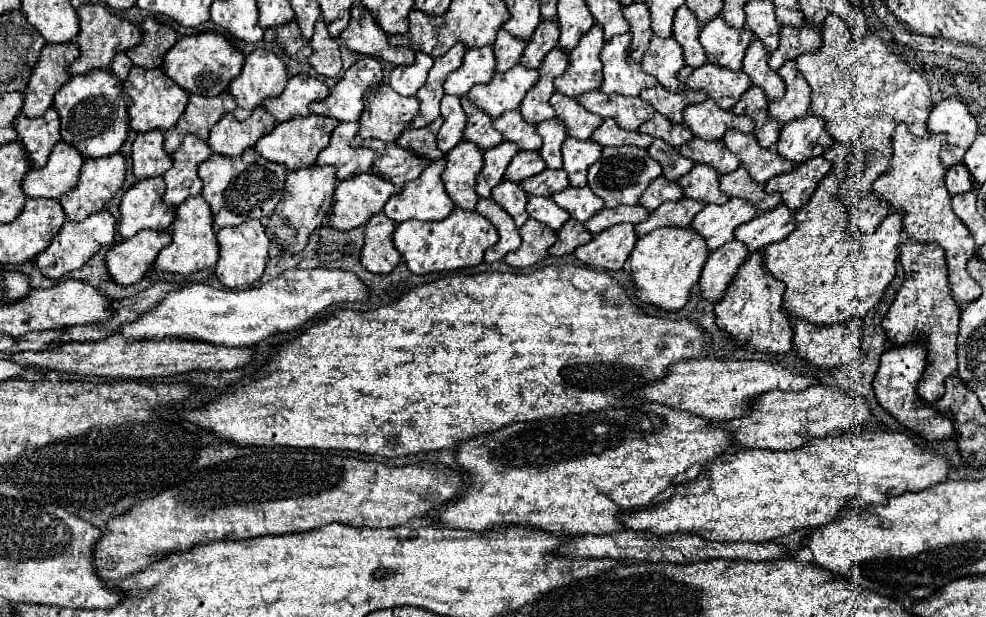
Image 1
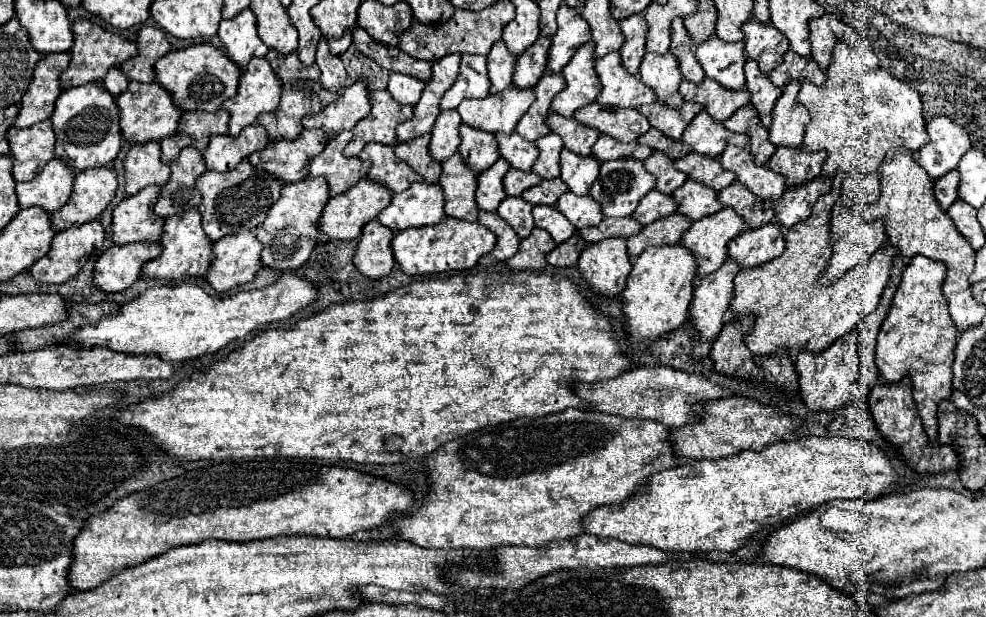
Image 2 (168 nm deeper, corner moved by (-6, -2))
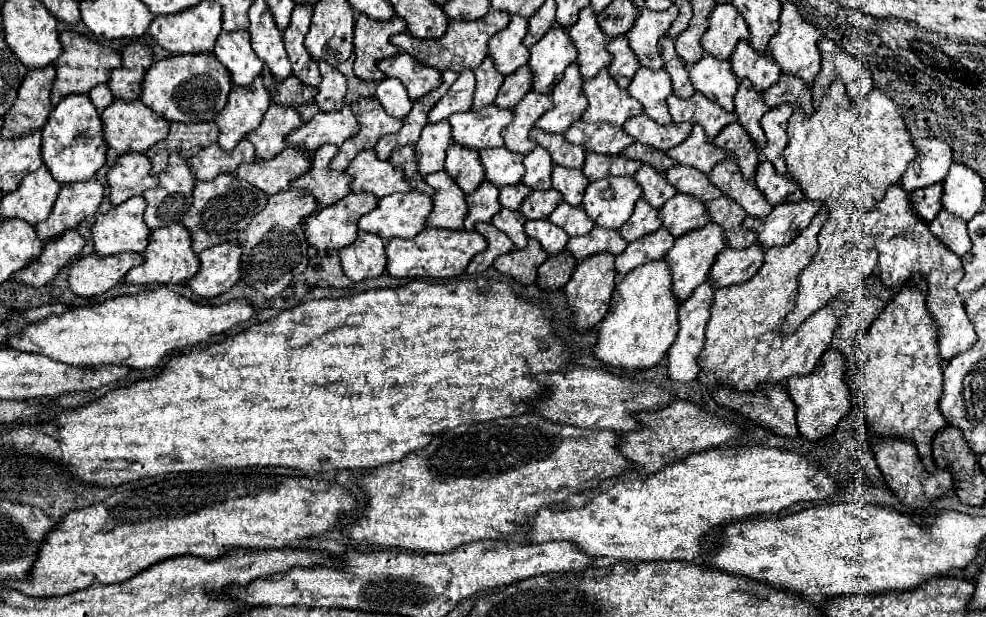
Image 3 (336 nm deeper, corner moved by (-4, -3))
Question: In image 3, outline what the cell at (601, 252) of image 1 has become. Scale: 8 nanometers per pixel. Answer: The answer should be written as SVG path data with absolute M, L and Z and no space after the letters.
M594 254L588 256L586 260L578 262L570 282L566 284L566 296L568 296L568 304L574 310L574 324L578 330L586 330L596 326L598 322L602 322L602 318L606 316L608 308L610 308L610 298L616 286L616 268L614 268L614 254Z

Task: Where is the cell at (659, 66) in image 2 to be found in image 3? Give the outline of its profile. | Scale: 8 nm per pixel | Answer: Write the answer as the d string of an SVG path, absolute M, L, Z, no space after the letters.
M638 68L632 78L632 84L628 86L628 92L636 96L636 100L644 106L644 114L648 114L660 124L672 122L666 104L666 98L672 94L672 80L668 78L668 70Z

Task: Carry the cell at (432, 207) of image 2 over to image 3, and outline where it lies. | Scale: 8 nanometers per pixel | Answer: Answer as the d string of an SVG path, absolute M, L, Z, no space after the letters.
M410 190L406 194L390 194L378 200L378 206L360 218L358 228L378 234L384 240L392 236L412 238L424 226L432 212L432 198Z

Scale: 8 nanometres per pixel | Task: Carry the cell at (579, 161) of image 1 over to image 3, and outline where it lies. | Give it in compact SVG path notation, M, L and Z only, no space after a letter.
M554 166L554 170L552 170L552 188L562 192L564 202L568 202L572 206L582 204L584 188L588 186L588 182L590 180L584 176L582 170L570 170L564 166Z

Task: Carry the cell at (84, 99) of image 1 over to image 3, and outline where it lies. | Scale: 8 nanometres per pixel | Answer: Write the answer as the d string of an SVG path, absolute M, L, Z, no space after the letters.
M68 94L50 112L46 126L42 128L42 158L50 174L60 184L90 180L106 164L108 144L104 140L104 128L96 106L88 94Z

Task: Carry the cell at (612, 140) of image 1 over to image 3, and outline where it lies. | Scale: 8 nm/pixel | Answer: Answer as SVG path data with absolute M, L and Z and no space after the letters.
M586 152L586 162L582 172L590 178L604 178L604 176L632 176L642 166L640 160L628 160L622 154L618 156L606 156L596 152Z

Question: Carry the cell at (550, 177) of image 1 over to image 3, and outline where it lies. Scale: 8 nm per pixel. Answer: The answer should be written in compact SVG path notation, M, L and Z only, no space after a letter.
M550 188L550 190L532 190L528 194L528 198L524 198L524 202L520 206L520 212L528 220L548 218L552 214L552 210L560 204L560 200L562 200L562 194L554 188Z

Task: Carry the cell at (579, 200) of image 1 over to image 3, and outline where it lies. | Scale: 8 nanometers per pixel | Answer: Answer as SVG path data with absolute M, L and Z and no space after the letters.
M560 202L548 220L560 226L568 236L582 236L594 228L594 222L584 214L582 206L568 206L566 202Z

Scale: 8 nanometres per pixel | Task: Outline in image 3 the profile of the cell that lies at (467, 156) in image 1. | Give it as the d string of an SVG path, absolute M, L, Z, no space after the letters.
M446 170L428 174L428 176L424 176L424 180L436 190L436 194L432 196L434 208L432 208L426 224L436 226L436 228L462 230L464 218L466 218L464 190L454 182L452 176L448 176Z

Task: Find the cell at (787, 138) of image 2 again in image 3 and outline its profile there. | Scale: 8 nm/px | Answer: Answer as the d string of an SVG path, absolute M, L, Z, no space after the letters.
M774 106L770 108L764 118L762 118L762 128L766 134L766 148L762 148L762 154L774 164L774 168L784 174L786 172L786 160L782 156L782 150L788 144L788 136L786 136L786 124L788 118L792 116L792 106Z

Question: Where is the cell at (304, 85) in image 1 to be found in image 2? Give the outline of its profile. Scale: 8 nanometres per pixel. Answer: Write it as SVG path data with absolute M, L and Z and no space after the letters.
M284 89L282 91L282 99L276 111L272 113L262 113L256 123L260 123L266 133L268 139L278 141L278 139L294 139L302 133L302 117L306 115L314 115L318 113L320 101L316 95L308 95L304 91L298 89Z

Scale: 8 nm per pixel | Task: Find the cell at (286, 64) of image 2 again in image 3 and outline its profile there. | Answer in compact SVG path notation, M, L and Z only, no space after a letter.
M264 68L262 74L264 74L264 84L268 86L268 92L276 104L300 106L304 102L312 102L316 96L316 88L302 84L294 74L288 76L286 80L276 80L272 72L268 72L268 68Z

